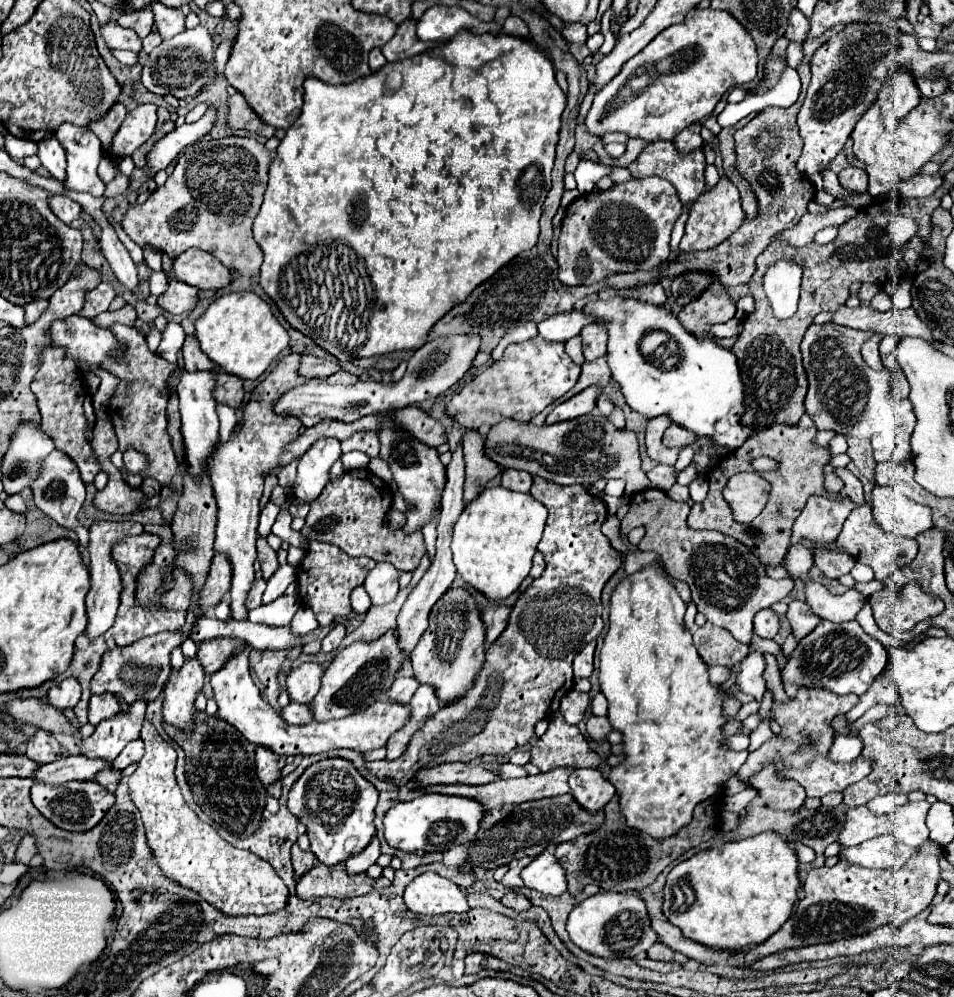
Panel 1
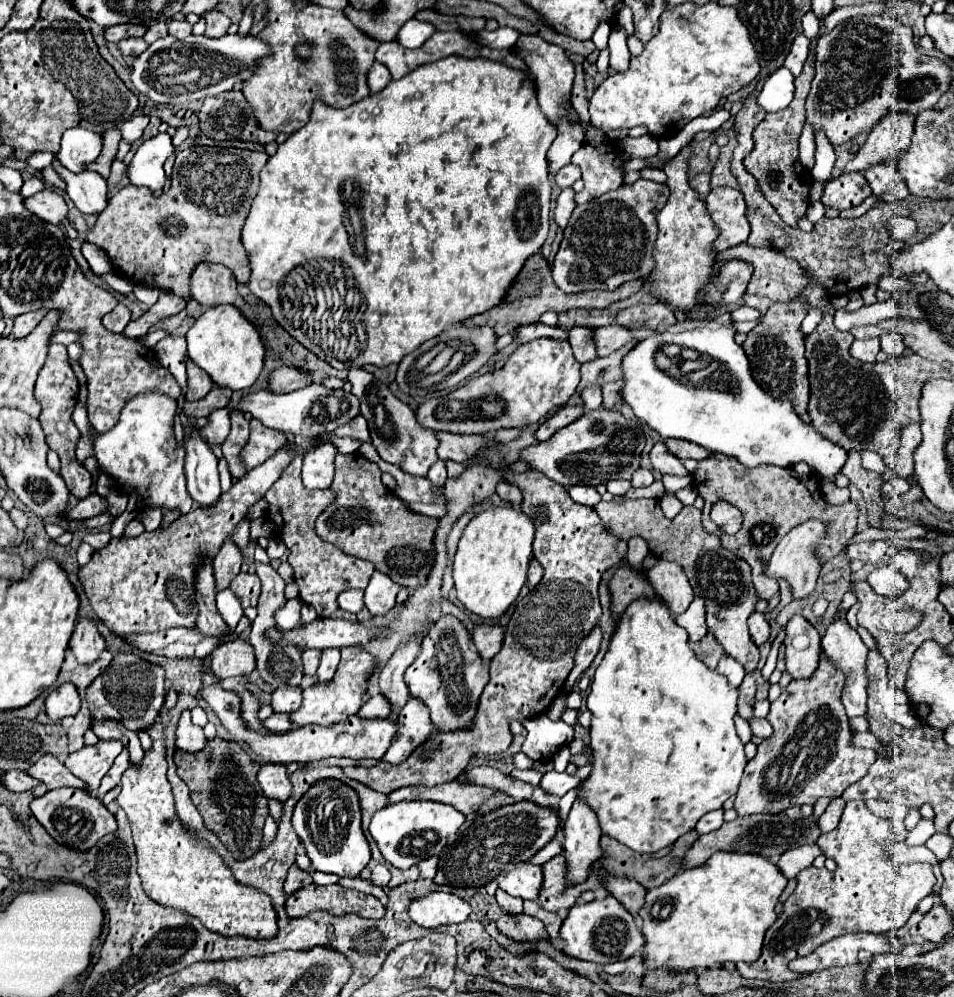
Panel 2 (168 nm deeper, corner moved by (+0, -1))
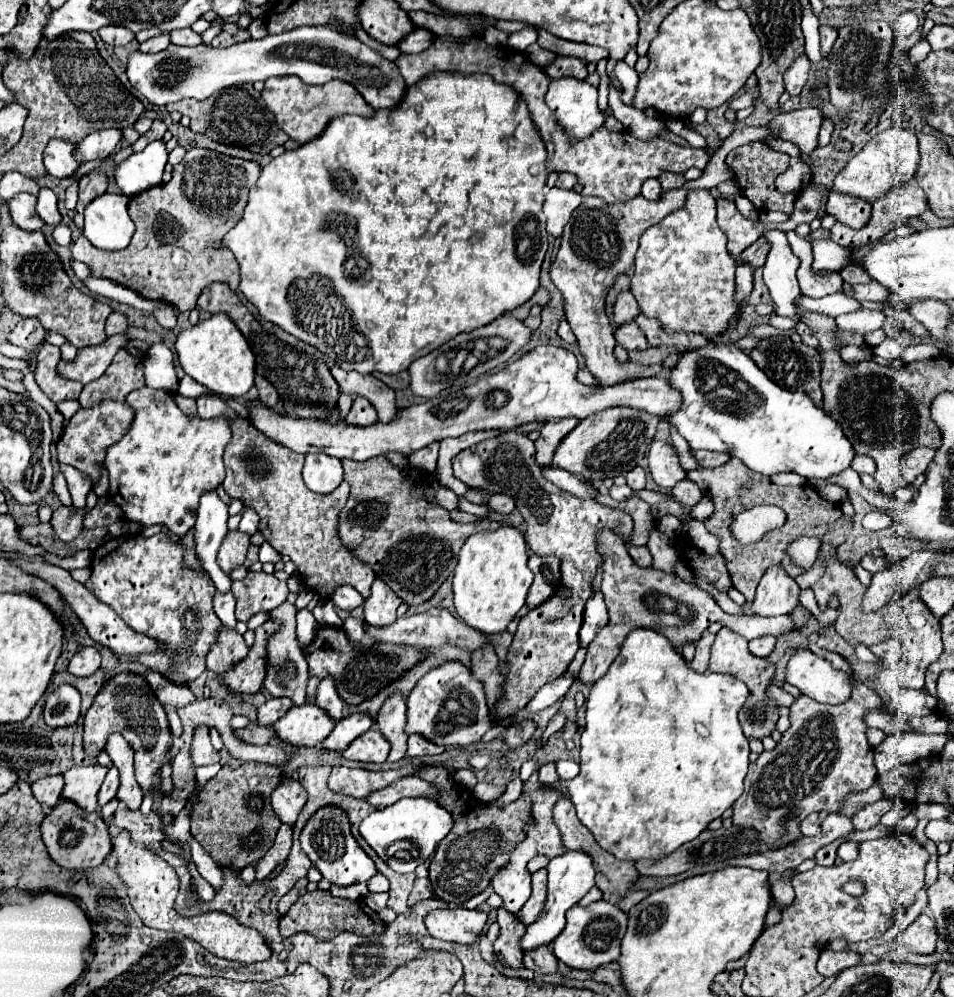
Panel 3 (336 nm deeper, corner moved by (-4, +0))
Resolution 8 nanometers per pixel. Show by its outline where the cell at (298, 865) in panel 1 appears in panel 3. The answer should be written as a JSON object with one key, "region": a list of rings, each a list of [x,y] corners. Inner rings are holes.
{"region":[[[301,878],[301,880],[297,880],[297,884],[279,900],[279,906],[277,906],[277,912],[281,914],[281,916],[285,916],[287,912],[289,912],[289,908],[307,892],[307,878]]]}

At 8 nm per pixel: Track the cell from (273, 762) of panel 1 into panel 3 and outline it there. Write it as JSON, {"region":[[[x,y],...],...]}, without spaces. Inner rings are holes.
{"region":[[[283,778],[283,782],[271,796],[271,804],[277,818],[281,820],[281,824],[287,826],[295,826],[297,816],[303,810],[305,802],[307,802],[307,790],[291,778]]]}

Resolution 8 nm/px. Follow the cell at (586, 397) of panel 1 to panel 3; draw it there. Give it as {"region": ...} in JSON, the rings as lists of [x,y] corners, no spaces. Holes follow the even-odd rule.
{"region":[[[565,418],[565,420],[551,420],[541,428],[541,436],[535,442],[537,454],[535,454],[535,462],[541,468],[549,468],[553,466],[553,454],[557,450],[557,446],[561,444],[561,440],[579,424],[577,418]]]}

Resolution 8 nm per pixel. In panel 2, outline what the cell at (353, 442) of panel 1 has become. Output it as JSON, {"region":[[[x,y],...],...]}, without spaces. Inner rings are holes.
{"region":[[[357,415],[355,419],[351,419],[347,425],[341,425],[335,429],[335,435],[337,437],[351,437],[351,439],[357,439],[361,443],[371,443],[371,437],[369,437],[369,429],[367,429],[367,421],[365,417]]]}

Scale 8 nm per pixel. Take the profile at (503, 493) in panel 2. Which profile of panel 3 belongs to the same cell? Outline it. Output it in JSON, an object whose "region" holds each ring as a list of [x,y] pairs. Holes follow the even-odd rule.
{"region":[[[493,494],[489,498],[489,504],[487,504],[493,512],[499,512],[499,514],[509,514],[513,508],[515,508],[515,502],[513,498],[505,496],[505,494]]]}

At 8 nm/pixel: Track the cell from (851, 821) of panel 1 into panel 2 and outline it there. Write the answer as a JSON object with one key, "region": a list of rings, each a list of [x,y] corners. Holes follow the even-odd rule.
{"region":[[[859,799],[849,801],[837,829],[823,833],[817,839],[821,851],[837,861],[835,871],[808,867],[797,875],[797,889],[785,901],[785,911],[769,927],[765,935],[763,953],[753,963],[737,963],[737,971],[747,979],[761,981],[789,981],[801,977],[787,969],[787,963],[795,957],[809,955],[819,945],[847,933],[891,933],[907,923],[919,901],[927,897],[935,885],[931,865],[913,863],[895,867],[885,859],[887,843],[903,841],[907,829],[903,821],[875,817],[867,805]]]}

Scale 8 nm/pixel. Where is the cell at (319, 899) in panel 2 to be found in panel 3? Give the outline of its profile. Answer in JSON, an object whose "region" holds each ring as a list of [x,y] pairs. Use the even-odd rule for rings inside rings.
{"region":[[[329,890],[307,892],[291,906],[291,910],[285,916],[281,916],[281,922],[279,922],[279,932],[283,938],[289,938],[299,932],[307,932],[319,940],[331,940],[341,932],[355,932],[359,936],[371,936],[371,934],[381,934],[383,930],[385,930],[385,922],[377,918],[377,914],[363,900],[335,898],[329,894]]]}

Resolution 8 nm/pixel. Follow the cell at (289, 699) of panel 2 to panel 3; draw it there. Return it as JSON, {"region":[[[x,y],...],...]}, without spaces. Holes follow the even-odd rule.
{"region":[[[269,698],[263,706],[259,706],[257,724],[261,724],[261,726],[273,726],[281,716],[285,716],[285,712],[291,706],[293,706],[291,700],[285,700],[285,698]]]}

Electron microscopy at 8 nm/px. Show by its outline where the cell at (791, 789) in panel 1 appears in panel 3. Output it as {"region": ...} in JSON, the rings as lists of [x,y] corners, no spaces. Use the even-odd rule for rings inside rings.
{"region":[[[813,814],[813,816],[807,816],[803,822],[801,822],[801,832],[803,836],[815,836],[821,828],[821,820],[819,820],[819,814]]]}

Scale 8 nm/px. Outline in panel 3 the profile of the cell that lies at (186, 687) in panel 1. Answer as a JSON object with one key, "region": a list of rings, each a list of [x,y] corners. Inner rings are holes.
{"region":[[[199,728],[197,736],[193,736],[193,762],[195,766],[209,766],[219,762],[219,752],[213,750],[207,728]]]}

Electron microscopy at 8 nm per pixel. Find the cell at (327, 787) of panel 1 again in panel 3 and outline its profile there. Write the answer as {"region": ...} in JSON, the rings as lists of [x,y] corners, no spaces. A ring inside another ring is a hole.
{"region":[[[325,806],[307,822],[307,826],[301,832],[301,848],[311,858],[313,866],[321,872],[321,876],[339,886],[351,886],[357,882],[367,882],[371,876],[377,874],[373,860],[359,848],[355,838],[351,836],[351,824],[347,820],[347,814],[339,808]]]}

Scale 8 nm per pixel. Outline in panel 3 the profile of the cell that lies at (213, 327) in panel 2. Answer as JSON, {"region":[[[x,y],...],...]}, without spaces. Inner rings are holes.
{"region":[[[213,314],[209,320],[179,332],[175,350],[185,374],[189,374],[195,382],[203,384],[213,394],[239,398],[247,394],[249,388],[253,386],[255,356],[247,340],[241,336],[237,326],[225,314]]]}

